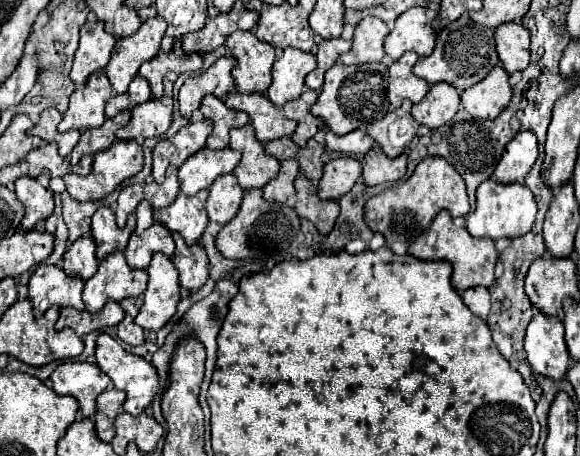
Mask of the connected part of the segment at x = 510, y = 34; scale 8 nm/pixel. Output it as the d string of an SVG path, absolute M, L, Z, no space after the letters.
M505 23L495 29L499 59L507 73L523 71L529 65L529 31L521 23Z

